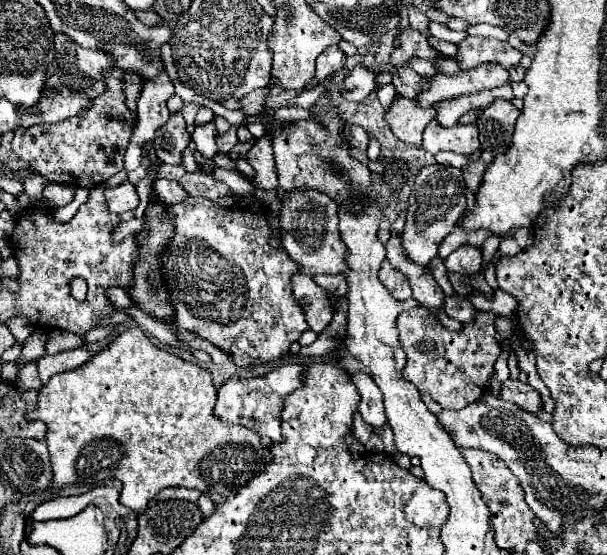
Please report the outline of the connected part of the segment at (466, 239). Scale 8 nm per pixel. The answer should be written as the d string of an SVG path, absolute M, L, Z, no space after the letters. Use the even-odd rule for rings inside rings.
M456 225L456 229L442 241L442 245L438 249L438 255L442 259L446 259L452 251L456 251L462 245L476 245L476 247L480 247L490 235L492 233L488 233L488 231L466 231L462 225Z

